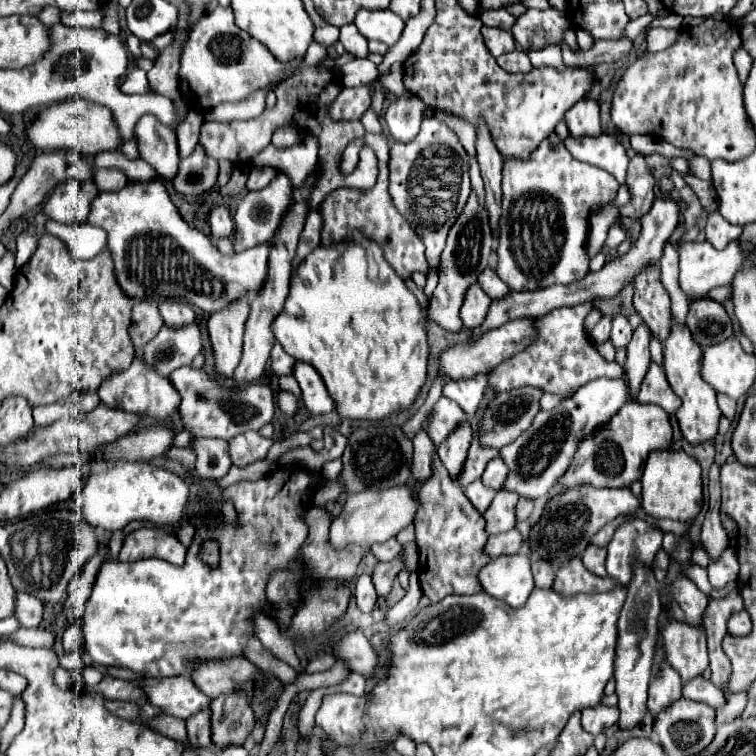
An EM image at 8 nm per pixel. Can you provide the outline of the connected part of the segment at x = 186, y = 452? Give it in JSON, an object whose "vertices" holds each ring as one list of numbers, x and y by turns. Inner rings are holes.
{"vertices":[[188,446,188,448,170,448,170,450,168,450,168,458,176,458,176,460,180,460,184,466,188,466,188,468,192,468,192,466,194,466,194,460,196,460,194,452,190,450,190,446]]}

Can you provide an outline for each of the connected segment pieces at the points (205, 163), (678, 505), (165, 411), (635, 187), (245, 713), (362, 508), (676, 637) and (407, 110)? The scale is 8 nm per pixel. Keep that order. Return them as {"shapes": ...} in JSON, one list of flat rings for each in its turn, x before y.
{"shapes":[[[196,146,196,150,180,162,180,170,176,172,176,178,172,178,172,186,180,194,200,196,216,184,216,176,218,162,210,158,202,146]],[[658,450,646,460,642,474,642,510,654,518,692,522,704,504,700,464,684,450]],[[140,356,134,358,134,362,132,362,132,366,128,370,118,372,112,378,108,378,100,386,98,396,100,396,102,404,106,404,108,408,132,412,132,414,136,414,140,418,150,418,154,422,168,420,178,410,178,406,180,406,180,394,170,384,170,380,162,378,158,372,150,370]],[[642,154,630,160,626,172,626,186,630,190,630,202,620,208,620,216,640,220,654,202,654,176]],[[220,694,212,704,212,742,222,746,242,746,256,724,254,712,244,694]],[[410,484,380,490,380,492,360,492,360,494,348,496,340,516,332,520,328,542,336,550,356,544,356,546,362,546,366,552,370,552,372,544,386,542,394,538,402,528,412,524,416,510,418,510,418,502,412,498]],[[668,620,662,628,660,646,666,654,666,660,682,676,682,682,700,676,704,668,708,668,706,632,696,630,696,626]],[[406,96,396,98,384,114,390,136,398,142,410,142,420,130,424,110,426,104,420,98,406,98]]]}

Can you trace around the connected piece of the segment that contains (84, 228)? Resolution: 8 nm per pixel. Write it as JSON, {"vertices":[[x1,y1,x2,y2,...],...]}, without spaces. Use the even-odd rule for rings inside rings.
{"vertices":[[48,222,46,232,60,238,70,254,78,260,90,260,106,246,106,234,98,226,80,222,76,226,60,226,60,222]]}

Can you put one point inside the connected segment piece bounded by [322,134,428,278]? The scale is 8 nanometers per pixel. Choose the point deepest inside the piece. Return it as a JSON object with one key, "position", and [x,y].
{"position":[371,211]}

